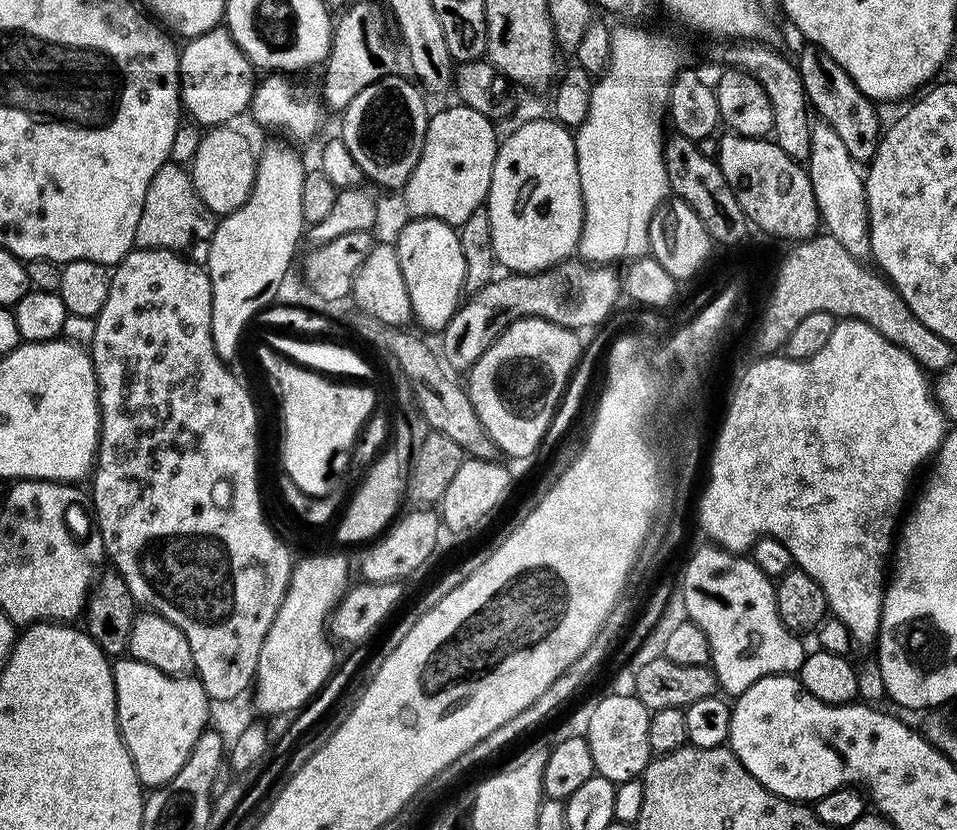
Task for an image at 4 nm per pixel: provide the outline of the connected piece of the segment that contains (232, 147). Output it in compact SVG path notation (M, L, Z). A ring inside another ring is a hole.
M217 126L207 129L196 148L196 157L190 163L190 175L196 192L213 214L227 214L238 210L250 194L256 177L257 153L252 144L236 126Z

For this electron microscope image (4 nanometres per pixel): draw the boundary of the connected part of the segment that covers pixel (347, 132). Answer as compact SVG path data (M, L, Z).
M393 74L366 86L366 90L344 108L344 121L338 132L339 139L346 142L365 177L384 188L396 190L403 189L414 166L418 166L430 115L430 108L424 105L425 93L411 79L408 80Z

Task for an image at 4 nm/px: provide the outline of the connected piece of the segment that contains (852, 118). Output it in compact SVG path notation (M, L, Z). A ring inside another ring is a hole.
M804 46L800 52L800 60L798 59L798 67L811 111L823 123L829 124L838 134L838 138L842 138L842 142L846 142L846 150L853 160L871 161L877 141L882 135L882 123L880 124L879 118L876 117L877 105L864 96L862 90L858 90L844 67L834 62L834 58L830 58L830 54L826 54L821 48Z

